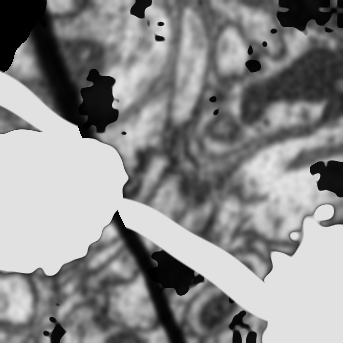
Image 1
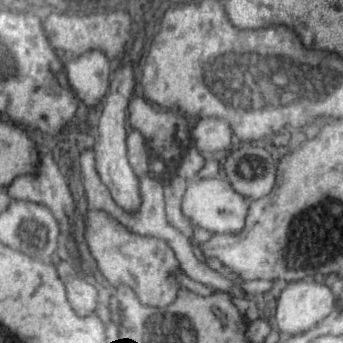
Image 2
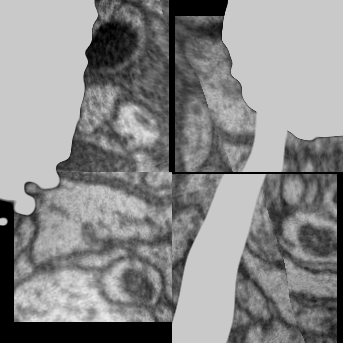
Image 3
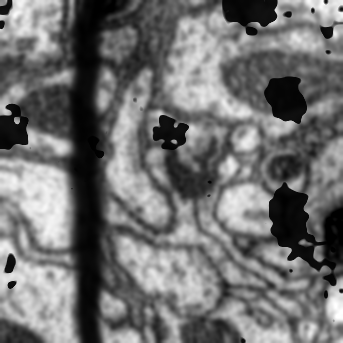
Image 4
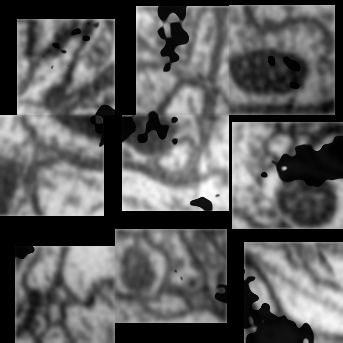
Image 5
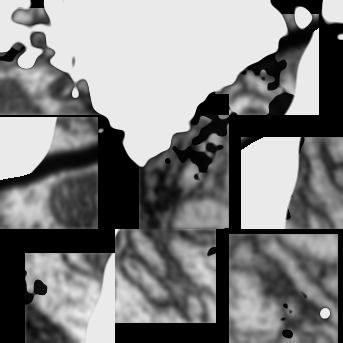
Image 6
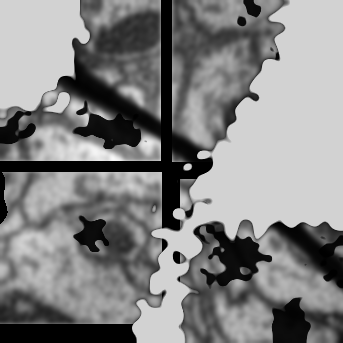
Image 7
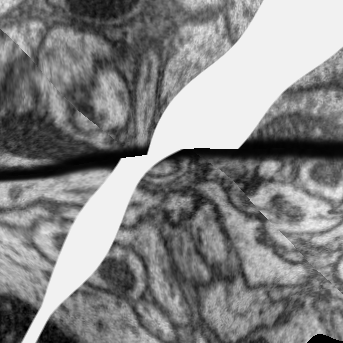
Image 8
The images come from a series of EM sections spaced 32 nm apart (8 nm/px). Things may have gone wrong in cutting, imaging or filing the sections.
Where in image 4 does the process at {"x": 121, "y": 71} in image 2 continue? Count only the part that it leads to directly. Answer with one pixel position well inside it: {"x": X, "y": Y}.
{"x": 147, "y": 204}

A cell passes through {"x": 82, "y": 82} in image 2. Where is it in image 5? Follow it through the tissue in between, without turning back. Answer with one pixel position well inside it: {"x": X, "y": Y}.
{"x": 184, "y": 112}

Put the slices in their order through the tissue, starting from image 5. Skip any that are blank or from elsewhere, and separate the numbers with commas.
5, 7, 3, 8, 1, 6, 4, 2

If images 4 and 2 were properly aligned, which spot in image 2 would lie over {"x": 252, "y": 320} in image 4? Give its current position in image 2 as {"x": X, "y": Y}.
{"x": 209, "y": 317}

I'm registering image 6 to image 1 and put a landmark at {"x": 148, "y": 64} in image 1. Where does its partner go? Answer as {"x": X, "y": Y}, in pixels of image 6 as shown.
{"x": 15, "y": 204}

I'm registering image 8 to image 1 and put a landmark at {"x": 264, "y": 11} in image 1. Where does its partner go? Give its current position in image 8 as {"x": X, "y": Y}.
{"x": 62, "y": 27}

